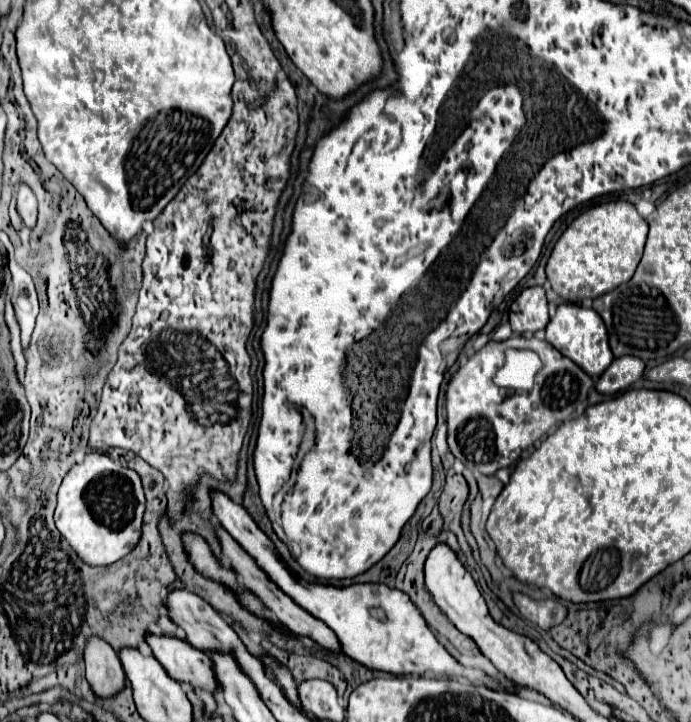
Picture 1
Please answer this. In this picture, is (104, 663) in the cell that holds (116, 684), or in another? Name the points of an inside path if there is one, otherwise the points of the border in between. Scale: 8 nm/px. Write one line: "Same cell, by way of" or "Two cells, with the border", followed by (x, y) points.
Same cell, by way of (104, 679)

